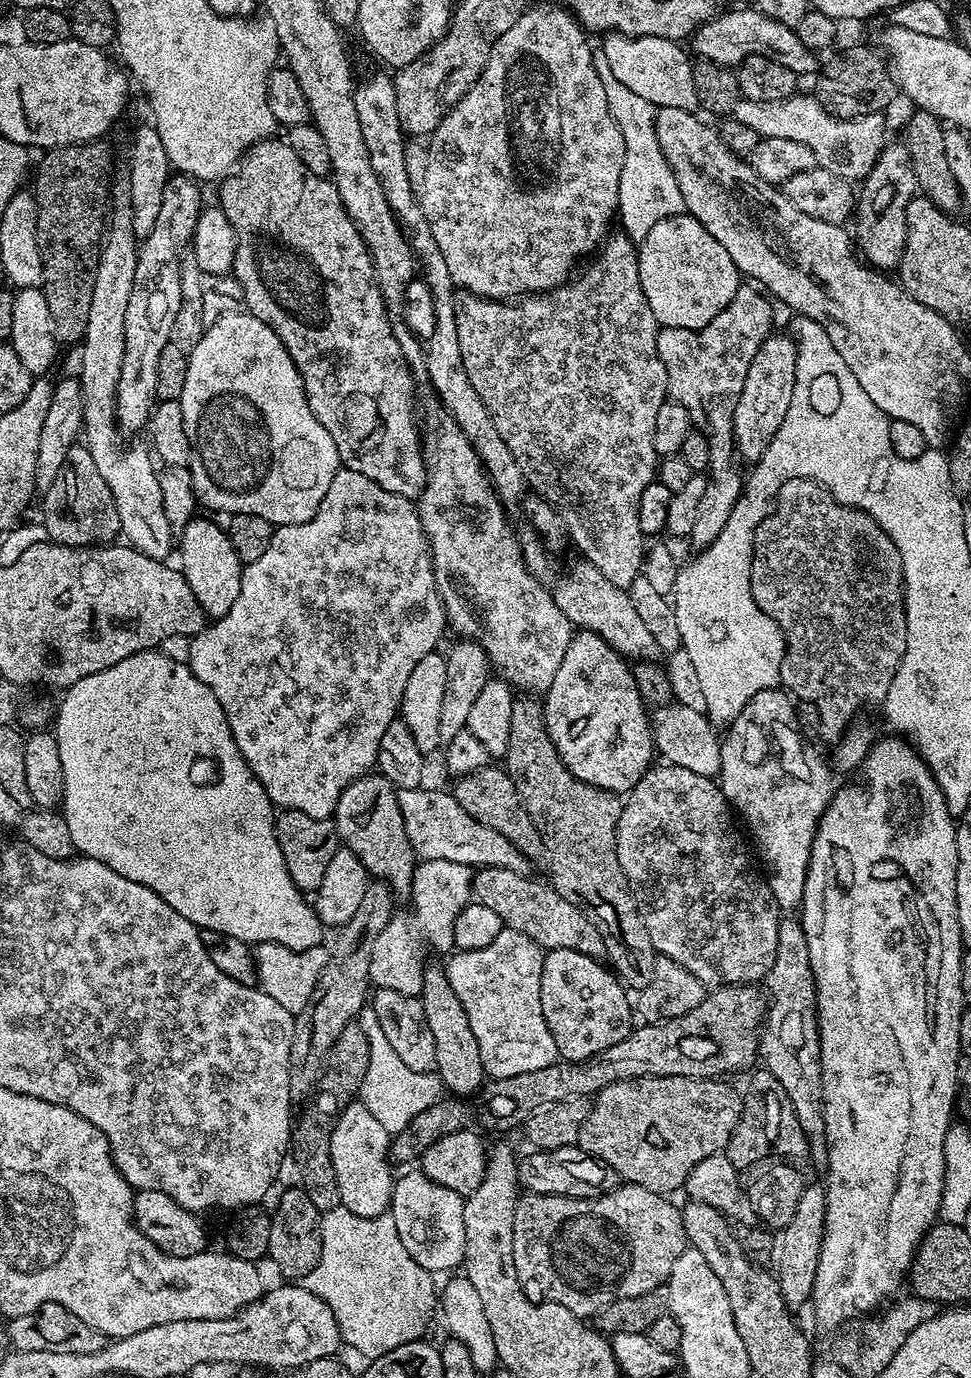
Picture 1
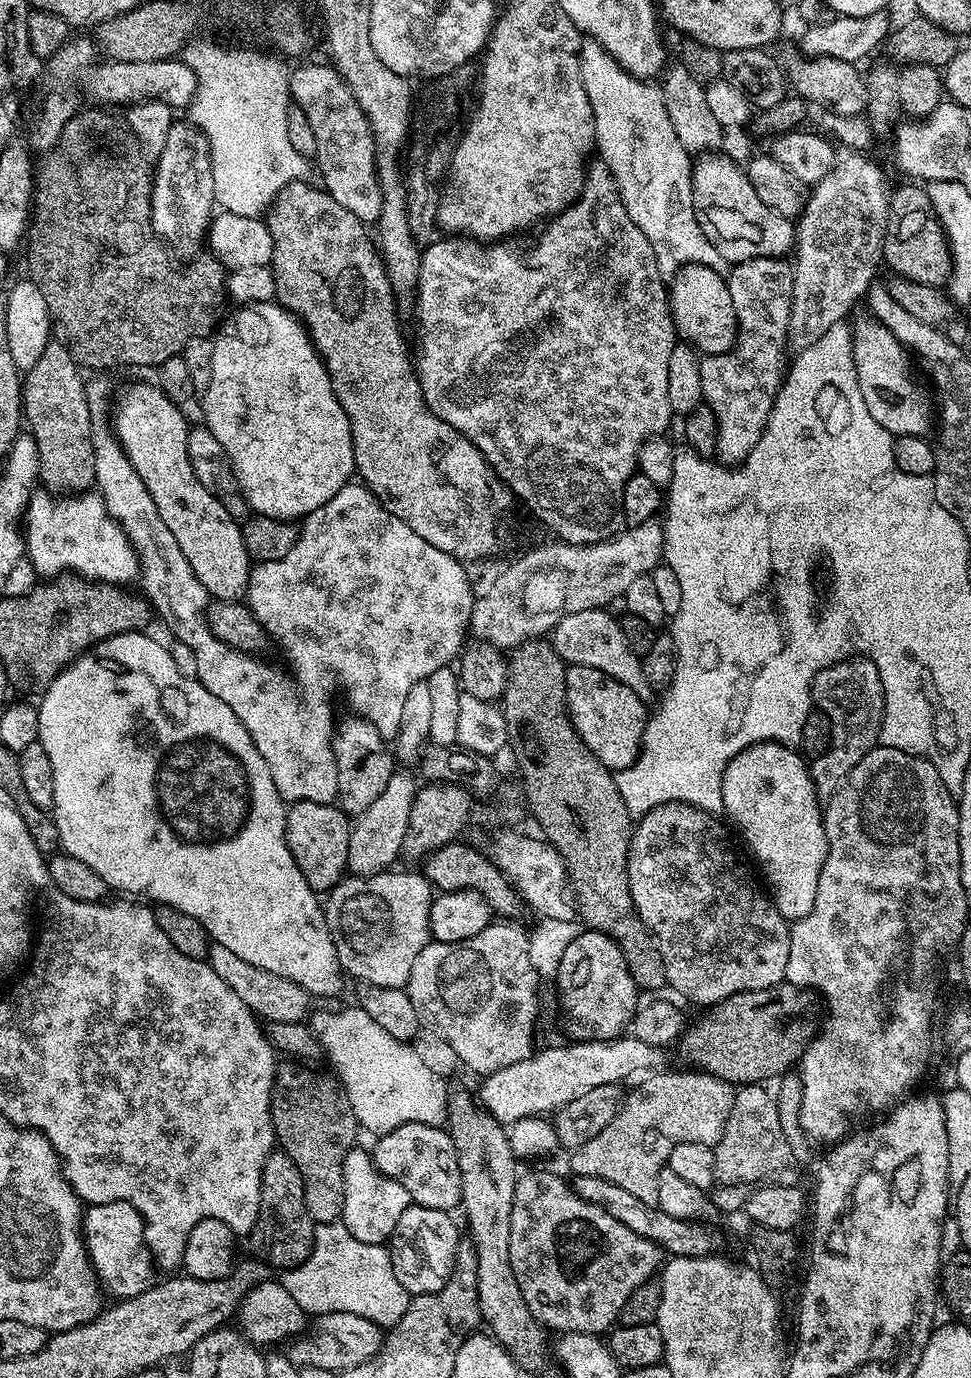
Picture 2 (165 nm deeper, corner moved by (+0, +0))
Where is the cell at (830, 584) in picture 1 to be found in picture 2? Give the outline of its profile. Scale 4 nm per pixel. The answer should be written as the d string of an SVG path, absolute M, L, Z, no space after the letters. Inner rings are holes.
M863 654L839 660L828 668L823 668L812 679L812 702L819 711L830 718L832 737L830 746L810 764L810 775L816 795L830 798L846 782L850 770L862 762L871 748L877 747L880 727L884 721L884 687L878 674L878 666Z

